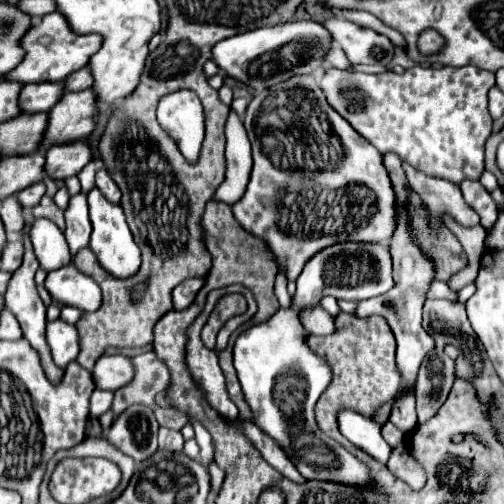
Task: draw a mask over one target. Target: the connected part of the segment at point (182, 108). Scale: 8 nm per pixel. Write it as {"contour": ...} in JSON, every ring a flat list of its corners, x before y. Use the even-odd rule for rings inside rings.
{"contour":[[190,89,164,95,164,99,158,101,156,117,188,163,196,163,205,136,205,116,198,95]]}

